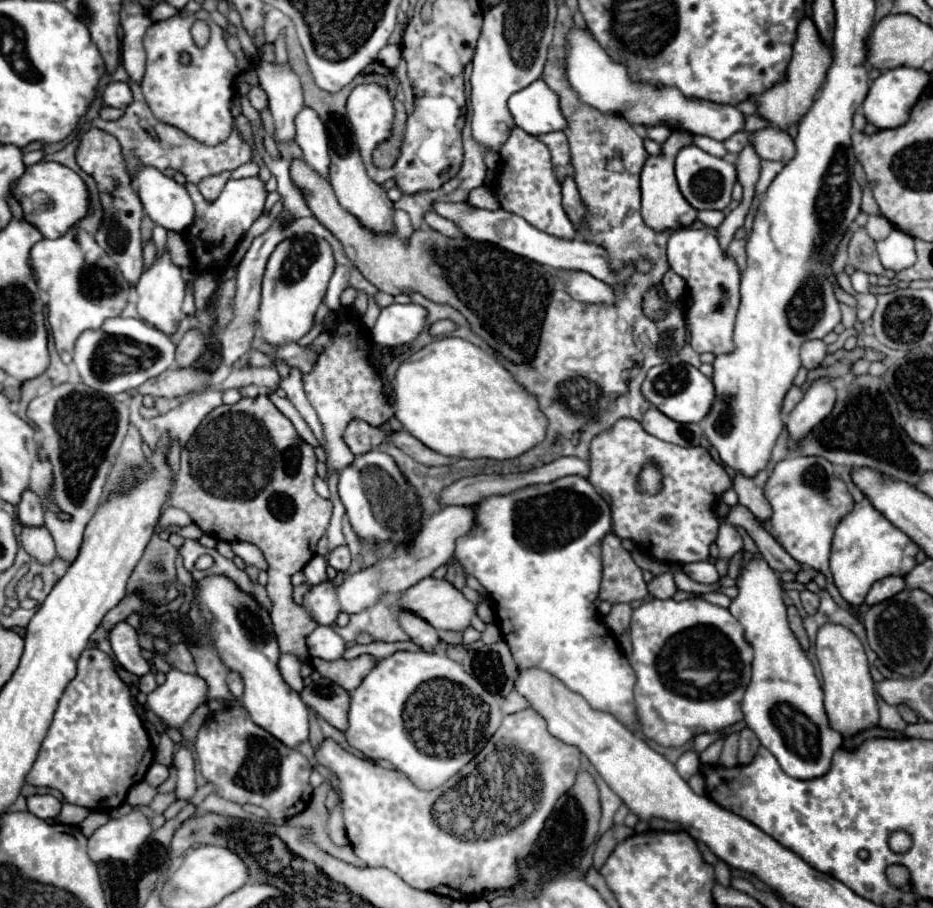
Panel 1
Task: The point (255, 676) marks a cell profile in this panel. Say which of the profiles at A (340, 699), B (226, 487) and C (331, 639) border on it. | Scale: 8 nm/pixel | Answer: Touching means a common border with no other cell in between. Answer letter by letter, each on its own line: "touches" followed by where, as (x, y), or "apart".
A: touches (303, 701)
B: touches (274, 632)
C: apart

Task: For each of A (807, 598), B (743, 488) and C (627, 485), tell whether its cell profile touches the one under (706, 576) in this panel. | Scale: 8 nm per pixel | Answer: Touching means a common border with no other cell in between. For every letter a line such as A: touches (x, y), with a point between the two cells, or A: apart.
A: apart
B: apart
C: touches (693, 561)

